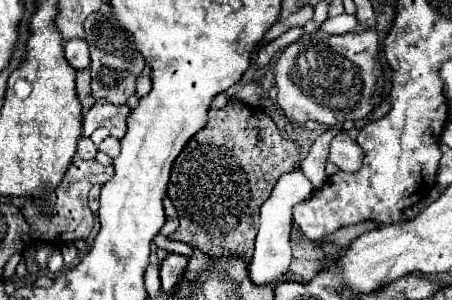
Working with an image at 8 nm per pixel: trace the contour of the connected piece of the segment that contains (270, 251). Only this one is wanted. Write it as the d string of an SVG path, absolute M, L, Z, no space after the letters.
M294 168L294 172L282 174L280 180L276 182L270 198L262 204L260 208L260 230L256 236L256 250L252 256L252 262L248 266L250 270L250 278L254 284L270 284L276 282L284 272L288 272L290 260L292 260L292 252L290 252L290 230L292 230L292 208L302 202L304 198L308 198L312 194L312 184L310 180L304 176L304 172L298 168Z

